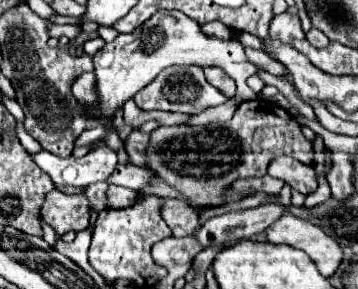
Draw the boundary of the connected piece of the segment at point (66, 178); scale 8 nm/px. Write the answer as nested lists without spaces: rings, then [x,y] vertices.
[[[107,145],[89,151],[85,157],[61,159],[49,151],[33,155],[35,163],[51,175],[53,183],[59,187],[87,187],[97,181],[107,181],[111,171],[117,167],[117,155]]]

